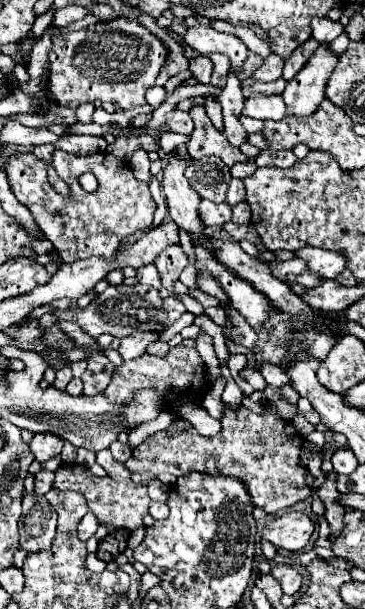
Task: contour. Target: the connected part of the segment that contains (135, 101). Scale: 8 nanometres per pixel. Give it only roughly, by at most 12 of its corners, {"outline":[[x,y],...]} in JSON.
{"outline":[[119,17],[57,37],[49,93],[61,107],[145,105],[169,59]]}

